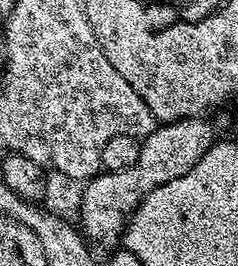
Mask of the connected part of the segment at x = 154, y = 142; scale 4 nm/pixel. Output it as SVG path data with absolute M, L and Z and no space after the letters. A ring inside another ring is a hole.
M201 116L157 125L156 130L150 132L140 142L138 160L134 160L130 168L101 172L83 183L78 226L93 247L119 247L126 225L126 216L130 216L138 209L140 201L164 182L174 180L178 176L186 176L186 172L190 172L190 168L198 164L202 155L218 140L218 134L207 122L208 120L207 117Z

